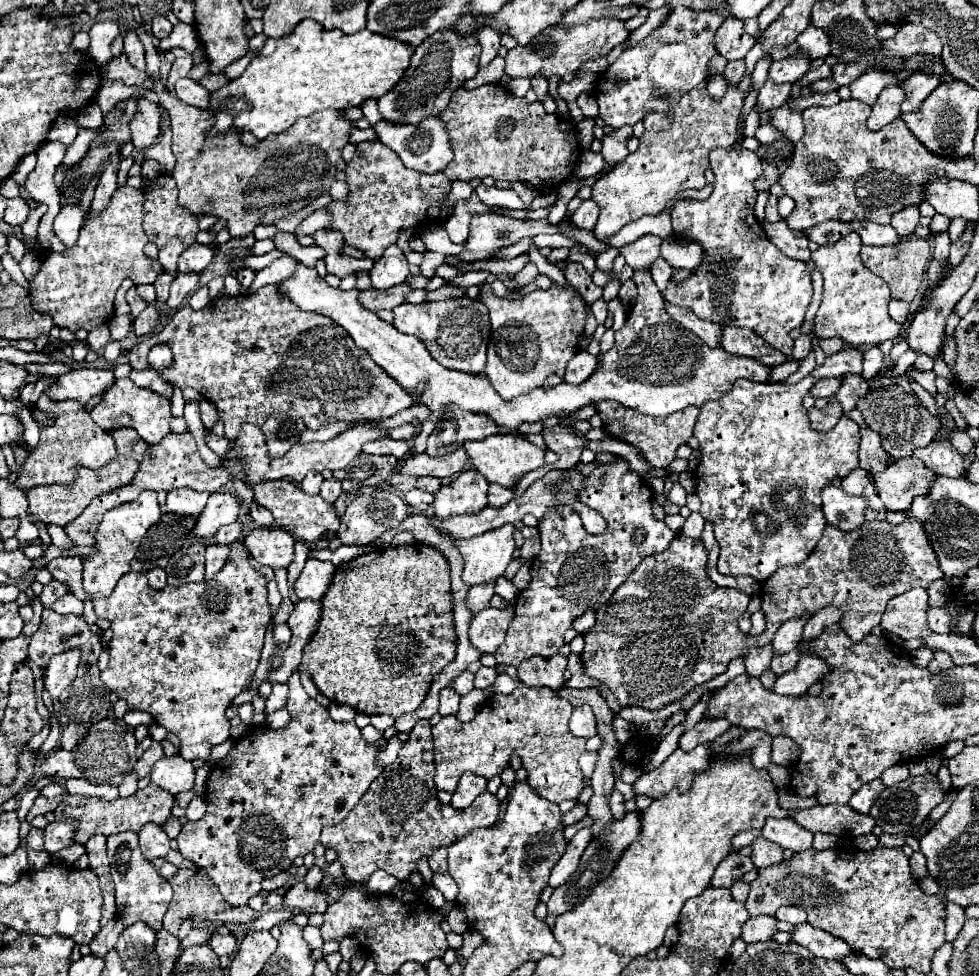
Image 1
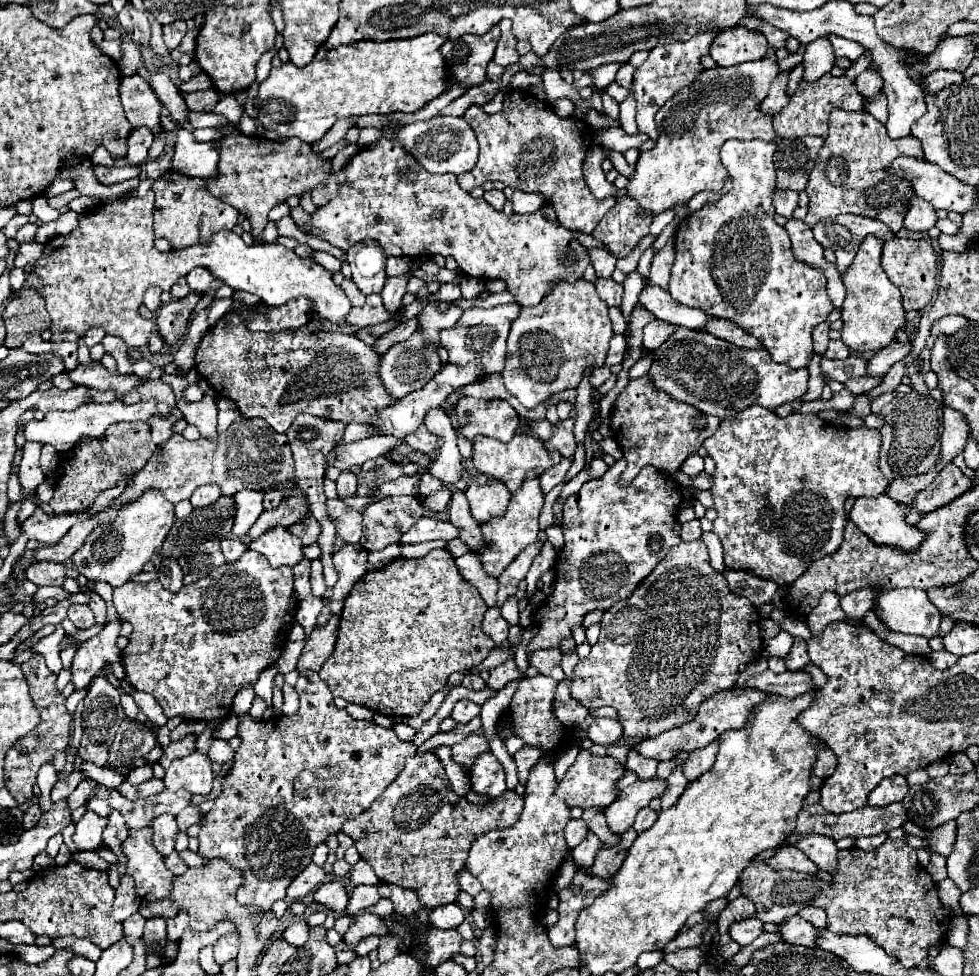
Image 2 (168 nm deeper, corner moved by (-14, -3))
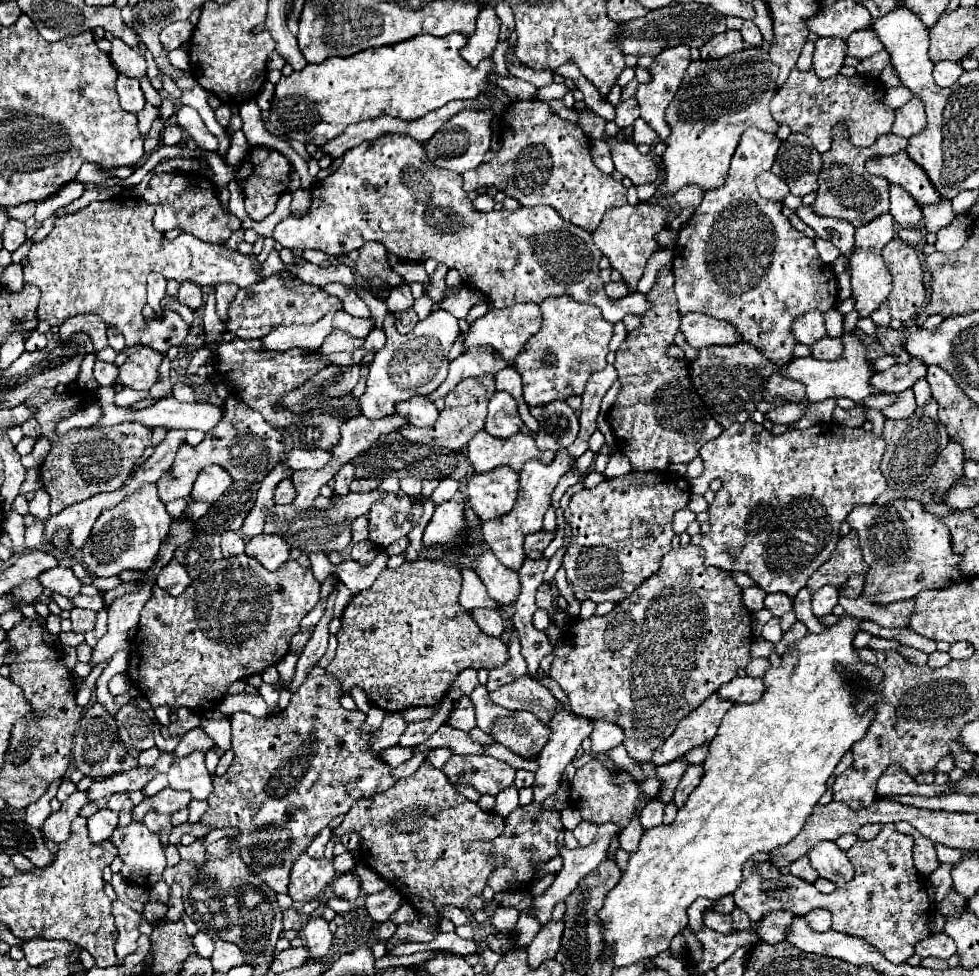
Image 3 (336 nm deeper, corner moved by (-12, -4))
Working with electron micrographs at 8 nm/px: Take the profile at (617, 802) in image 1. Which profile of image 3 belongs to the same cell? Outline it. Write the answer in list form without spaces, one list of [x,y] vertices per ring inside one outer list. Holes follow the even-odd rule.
[[[658,799],[648,801],[648,805],[642,809],[640,813],[640,823],[644,829],[656,827],[662,823],[662,815],[664,815],[664,803],[660,803]]]

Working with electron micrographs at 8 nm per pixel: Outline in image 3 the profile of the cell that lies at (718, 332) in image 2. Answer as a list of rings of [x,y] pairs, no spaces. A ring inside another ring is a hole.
[[[686,313],[680,321],[680,331],[696,349],[706,345],[734,345],[740,341],[736,325],[728,325],[728,321],[712,319],[704,313]]]

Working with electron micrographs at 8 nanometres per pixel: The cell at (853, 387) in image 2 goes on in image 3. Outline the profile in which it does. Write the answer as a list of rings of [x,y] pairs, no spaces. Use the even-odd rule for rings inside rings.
[[[912,357],[906,365],[892,365],[882,373],[874,373],[874,377],[870,377],[870,385],[884,393],[900,393],[912,387],[920,377],[924,377],[924,373],[926,365],[920,363],[918,357]]]

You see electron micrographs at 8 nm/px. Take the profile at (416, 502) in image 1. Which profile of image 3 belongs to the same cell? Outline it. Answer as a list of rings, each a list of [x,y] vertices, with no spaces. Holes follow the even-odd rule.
[[[442,479],[440,481],[440,485],[434,489],[434,493],[432,493],[432,501],[438,505],[438,503],[442,503],[442,501],[448,501],[448,499],[452,499],[454,497],[454,493],[458,491],[458,481],[454,481],[454,479]]]

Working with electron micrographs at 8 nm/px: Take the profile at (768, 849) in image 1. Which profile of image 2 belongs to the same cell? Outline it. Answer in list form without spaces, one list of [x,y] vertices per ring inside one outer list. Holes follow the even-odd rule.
[[[782,846],[778,848],[776,856],[766,860],[772,868],[776,870],[794,870],[794,872],[806,872],[806,874],[816,874],[818,866],[796,846]]]

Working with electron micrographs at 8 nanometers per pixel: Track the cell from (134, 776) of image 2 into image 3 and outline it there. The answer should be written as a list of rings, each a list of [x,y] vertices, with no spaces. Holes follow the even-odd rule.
[[[152,747],[152,749],[148,749],[148,751],[142,751],[140,757],[138,757],[138,767],[152,767],[158,757],[160,757],[158,747]]]

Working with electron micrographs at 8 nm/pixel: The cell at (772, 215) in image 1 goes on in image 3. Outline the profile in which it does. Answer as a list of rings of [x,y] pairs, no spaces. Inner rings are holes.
[[[772,171],[762,173],[762,175],[758,177],[756,185],[758,185],[758,193],[760,193],[762,197],[772,199],[772,201],[778,201],[778,203],[782,203],[784,197],[790,193],[788,185],[786,185],[780,177],[776,177]]]

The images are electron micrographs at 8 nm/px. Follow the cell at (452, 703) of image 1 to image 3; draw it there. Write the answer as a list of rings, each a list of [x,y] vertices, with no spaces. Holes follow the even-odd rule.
[[[460,697],[456,709],[452,711],[448,725],[460,729],[460,731],[470,731],[472,727],[476,727],[476,717],[474,717],[474,705],[470,701],[470,697]]]

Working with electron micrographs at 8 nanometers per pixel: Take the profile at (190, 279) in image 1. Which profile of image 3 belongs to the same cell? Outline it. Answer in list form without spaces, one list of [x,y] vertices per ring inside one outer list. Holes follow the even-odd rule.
[[[170,309],[162,311],[160,319],[150,319],[140,333],[140,343],[156,349],[158,353],[166,353],[174,345],[182,345],[188,335],[188,323]]]

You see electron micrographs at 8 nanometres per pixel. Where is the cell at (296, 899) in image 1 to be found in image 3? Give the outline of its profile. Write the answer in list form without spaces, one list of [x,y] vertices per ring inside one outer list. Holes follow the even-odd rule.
[[[346,873],[340,875],[332,881],[332,895],[346,899],[346,901],[354,901],[360,895],[360,881],[354,873]]]

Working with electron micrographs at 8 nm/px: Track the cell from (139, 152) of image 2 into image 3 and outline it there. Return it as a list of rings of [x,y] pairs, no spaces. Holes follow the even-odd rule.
[[[146,103],[146,107],[138,113],[138,129],[140,129],[142,137],[148,135],[148,129],[150,129],[150,125],[152,125],[152,121],[154,121],[156,117],[158,117],[158,109],[152,107],[150,103]]]

